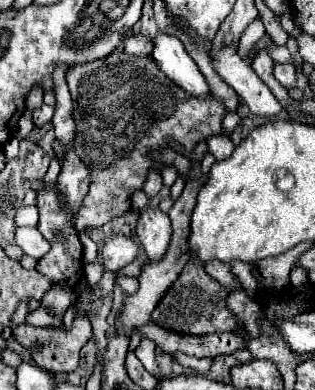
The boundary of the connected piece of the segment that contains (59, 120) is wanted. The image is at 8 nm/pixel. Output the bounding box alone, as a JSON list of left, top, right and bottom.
[52,66,74,148]

